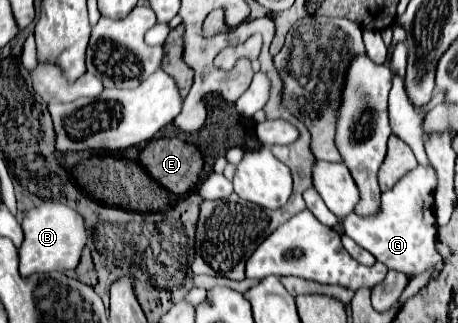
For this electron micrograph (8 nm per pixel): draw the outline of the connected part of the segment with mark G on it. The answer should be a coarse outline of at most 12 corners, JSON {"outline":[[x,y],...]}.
{"outline":[[418,165],[344,233],[388,269],[440,263],[434,169]]}

